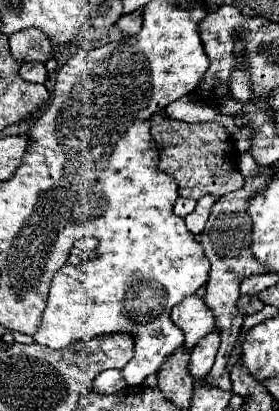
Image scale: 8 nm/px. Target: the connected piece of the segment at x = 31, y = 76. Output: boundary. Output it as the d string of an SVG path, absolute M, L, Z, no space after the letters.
M23 62L19 68L19 76L27 82L37 82L37 84L45 84L47 80L47 70L43 64L31 64L31 62Z

